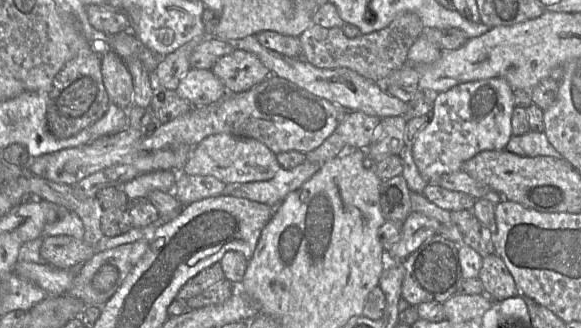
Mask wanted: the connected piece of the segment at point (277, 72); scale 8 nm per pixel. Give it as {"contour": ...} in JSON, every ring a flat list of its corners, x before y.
{"contour":[[248,36,235,42,235,48,257,56,269,69,270,74,286,79,315,96,339,104,348,111,361,111,380,119,389,116,403,116,406,113,406,102,389,95,376,82,348,68,317,68,303,58,290,58,263,47,255,36]]}

